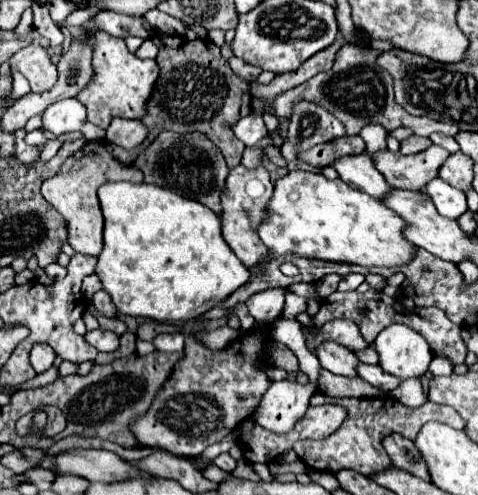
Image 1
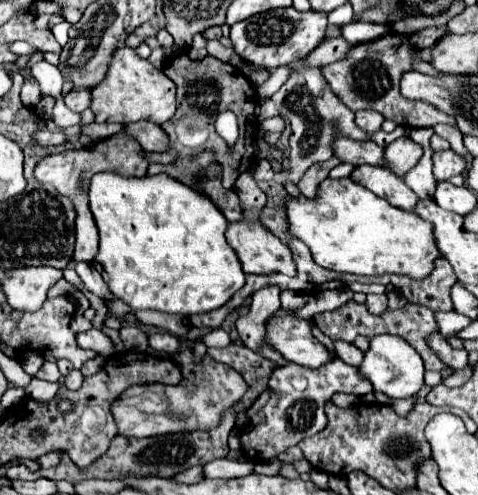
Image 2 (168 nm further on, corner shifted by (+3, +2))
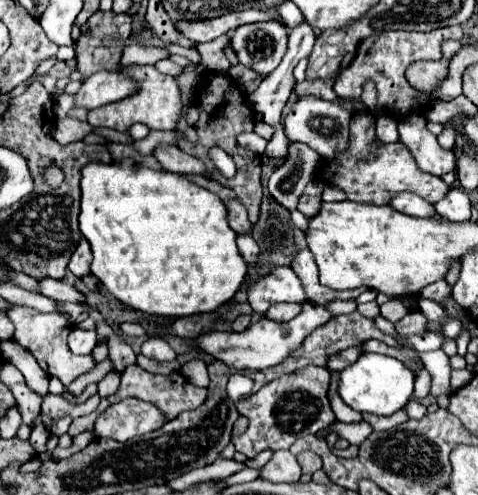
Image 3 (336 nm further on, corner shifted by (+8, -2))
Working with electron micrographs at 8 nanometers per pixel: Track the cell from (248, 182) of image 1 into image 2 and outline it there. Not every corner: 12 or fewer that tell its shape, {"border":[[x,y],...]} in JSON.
{"border":[[259,221],[231,223],[245,273],[297,275],[289,247]]}

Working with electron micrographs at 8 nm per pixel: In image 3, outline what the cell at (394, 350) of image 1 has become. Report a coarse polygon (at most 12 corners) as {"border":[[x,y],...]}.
{"border":[[364,353],[340,373],[356,411],[392,415],[412,399],[414,373]]}

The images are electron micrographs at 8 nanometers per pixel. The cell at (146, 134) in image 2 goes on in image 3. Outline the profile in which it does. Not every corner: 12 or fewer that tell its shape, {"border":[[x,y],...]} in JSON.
{"border":[[158,145],[154,157],[166,171],[206,175],[200,159],[176,145]]}

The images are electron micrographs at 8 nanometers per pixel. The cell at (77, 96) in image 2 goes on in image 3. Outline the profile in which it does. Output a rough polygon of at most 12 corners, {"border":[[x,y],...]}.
{"border":[[98,71],[76,95],[54,103],[58,119],[132,95],[138,85],[120,71]]}

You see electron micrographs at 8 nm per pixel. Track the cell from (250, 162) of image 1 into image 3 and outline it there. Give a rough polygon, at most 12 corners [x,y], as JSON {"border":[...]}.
{"border":[[240,233],[238,249],[246,263],[254,263],[260,249],[252,233]]}

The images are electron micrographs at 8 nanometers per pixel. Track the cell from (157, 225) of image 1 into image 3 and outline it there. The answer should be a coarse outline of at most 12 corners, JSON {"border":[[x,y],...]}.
{"border":[[134,163],[82,169],[92,275],[160,317],[246,277],[218,195]]}

